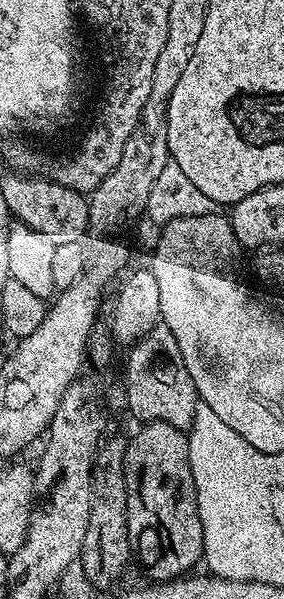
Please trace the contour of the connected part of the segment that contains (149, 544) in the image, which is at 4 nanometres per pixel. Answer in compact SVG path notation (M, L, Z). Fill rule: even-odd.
M151 421L140 426L141 430L138 431L137 434L132 438L131 436L128 438L127 444L125 446L125 478L127 479L127 531L129 532L129 543L130 546L135 547L135 557L141 560L141 565L145 568L145 573L150 577L150 582L153 583L169 583L174 579L180 578L182 575L180 573L185 573L189 568L192 567L193 564L200 562L203 557L203 523L199 519L199 507L197 506L197 496L195 495L195 483L193 482L193 476L191 475L191 463L189 462L189 438L187 436L186 430L176 429L175 427L171 427L171 423L163 423L162 421Z

